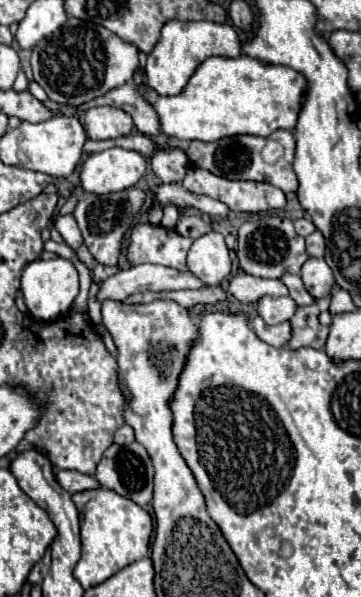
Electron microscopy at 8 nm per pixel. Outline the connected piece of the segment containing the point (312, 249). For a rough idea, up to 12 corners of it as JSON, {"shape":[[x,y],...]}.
{"shape":[[323,235],[307,237],[307,255],[321,259],[325,253]]}

